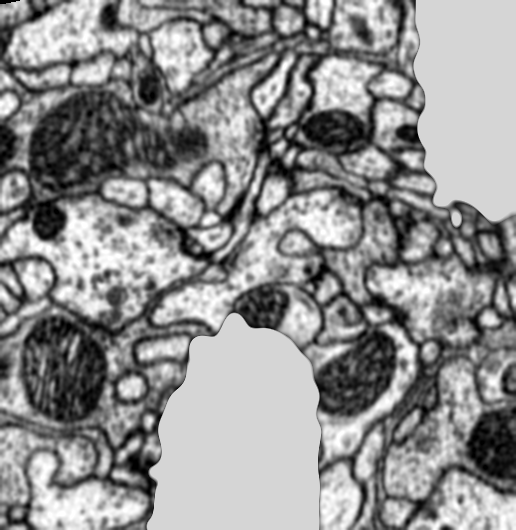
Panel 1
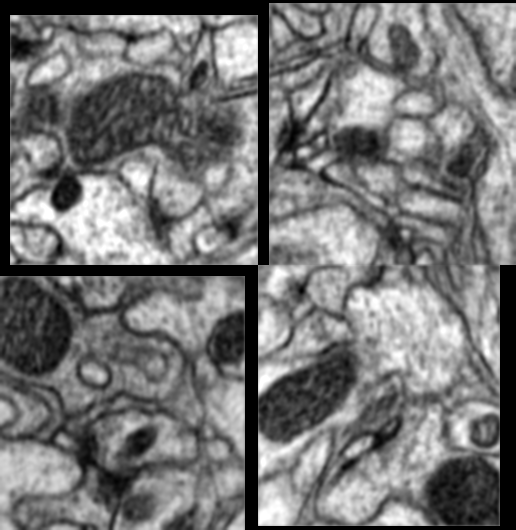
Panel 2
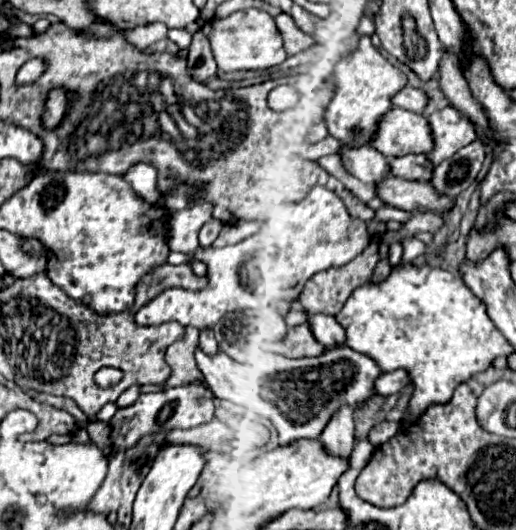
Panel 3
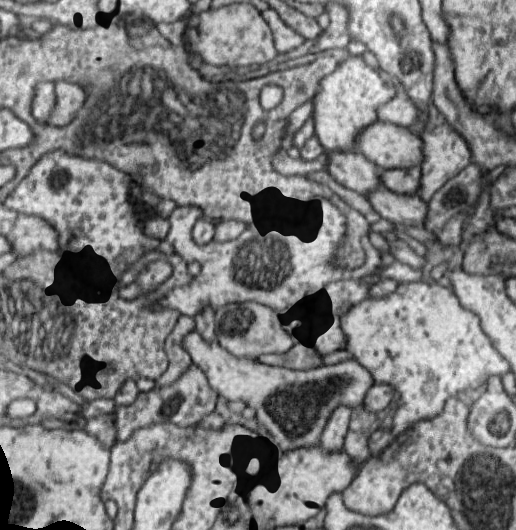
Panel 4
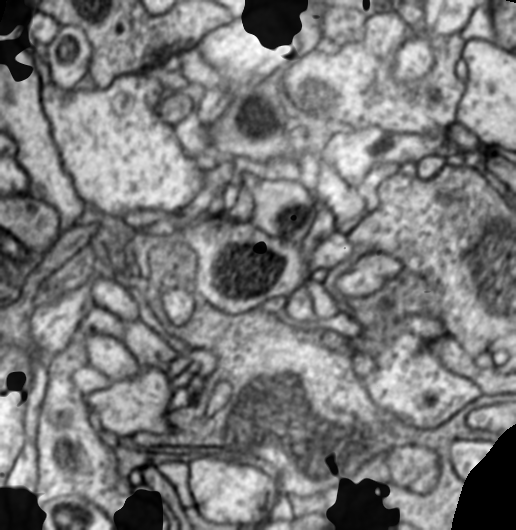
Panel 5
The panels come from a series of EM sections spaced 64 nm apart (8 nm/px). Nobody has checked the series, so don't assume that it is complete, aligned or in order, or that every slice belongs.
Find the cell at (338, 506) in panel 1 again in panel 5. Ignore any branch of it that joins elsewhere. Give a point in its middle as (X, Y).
(249, 46)

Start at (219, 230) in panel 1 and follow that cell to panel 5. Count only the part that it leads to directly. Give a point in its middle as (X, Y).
(299, 305)

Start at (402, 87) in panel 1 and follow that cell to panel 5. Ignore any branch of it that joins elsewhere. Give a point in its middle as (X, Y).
(89, 378)

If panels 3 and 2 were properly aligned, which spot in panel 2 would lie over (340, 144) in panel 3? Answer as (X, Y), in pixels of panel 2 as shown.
(341, 155)

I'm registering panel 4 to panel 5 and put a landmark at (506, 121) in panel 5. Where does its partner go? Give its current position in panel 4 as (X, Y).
(61, 460)

